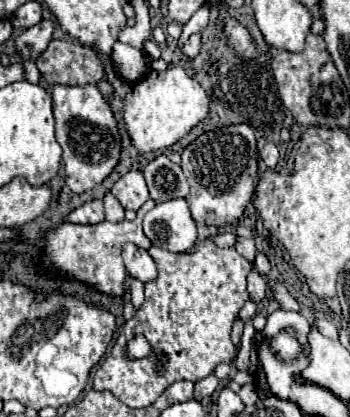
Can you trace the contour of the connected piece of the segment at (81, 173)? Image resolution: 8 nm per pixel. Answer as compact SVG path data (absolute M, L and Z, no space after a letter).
M52 85L52 109L56 119L56 139L62 147L66 185L74 193L84 193L100 185L120 159L120 135L110 111L96 85L70 87Z

